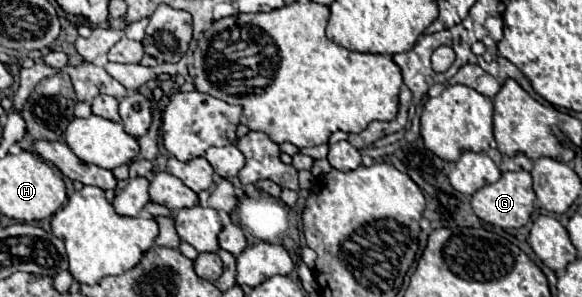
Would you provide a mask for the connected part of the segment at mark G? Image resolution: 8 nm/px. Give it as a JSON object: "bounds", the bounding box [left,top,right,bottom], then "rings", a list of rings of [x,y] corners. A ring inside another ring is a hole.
{"bounds":[471,170,535,228],"rings":[[[525,170],[503,172],[501,180],[479,188],[471,196],[471,208],[473,208],[473,212],[481,220],[485,220],[485,222],[489,222],[493,226],[501,226],[501,228],[521,228],[521,226],[525,226],[531,220],[533,204],[535,204],[533,182],[531,182],[531,174],[525,172]]]}

